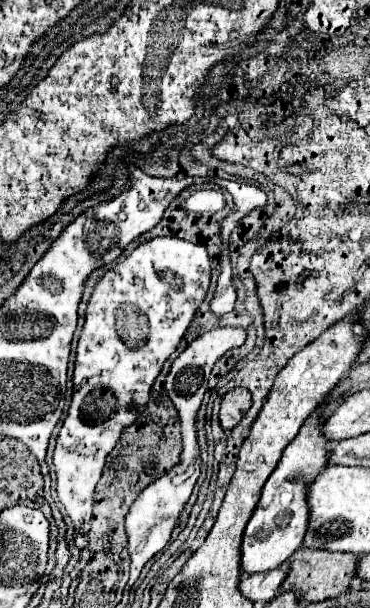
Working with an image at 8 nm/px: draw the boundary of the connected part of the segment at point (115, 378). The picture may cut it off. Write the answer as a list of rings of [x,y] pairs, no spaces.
[[[158,236],[138,246],[124,262],[118,262],[114,270],[110,270],[96,284],[96,290],[86,310],[86,324],[76,350],[72,404],[54,450],[58,498],[76,526],[90,520],[94,508],[94,488],[102,476],[106,456],[112,452],[112,446],[116,446],[116,442],[120,440],[124,428],[134,424],[142,416],[144,406],[148,404],[150,398],[150,388],[156,376],[162,372],[162,364],[178,348],[200,304],[206,298],[210,286],[210,272],[212,272],[212,260],[202,244],[190,244],[176,236],[164,236],[164,238]]]

